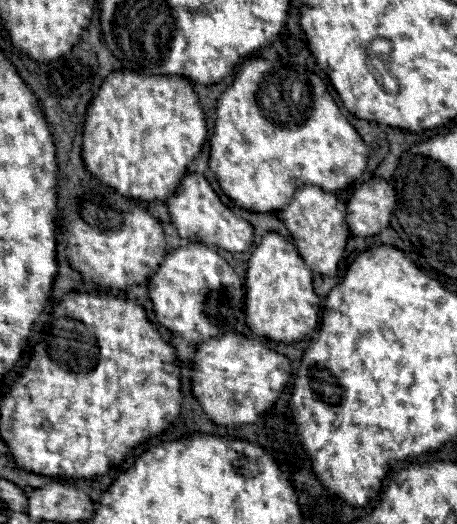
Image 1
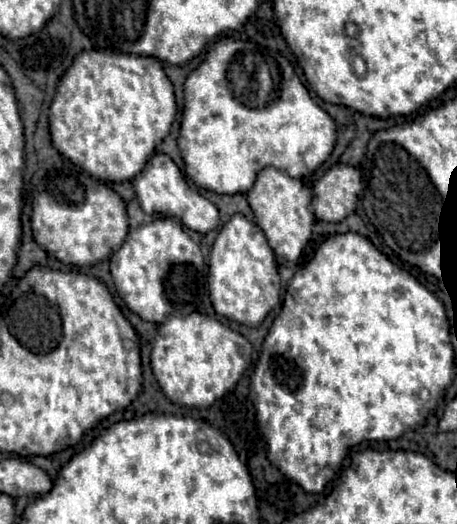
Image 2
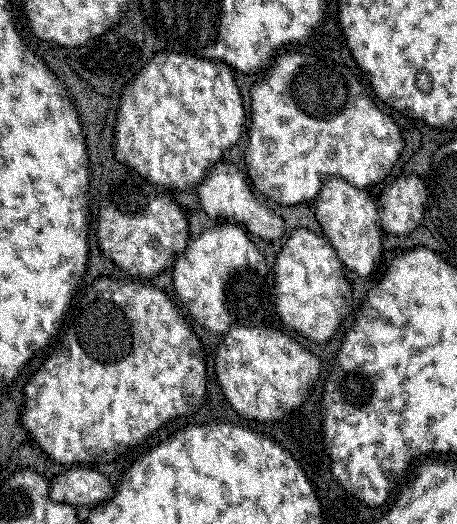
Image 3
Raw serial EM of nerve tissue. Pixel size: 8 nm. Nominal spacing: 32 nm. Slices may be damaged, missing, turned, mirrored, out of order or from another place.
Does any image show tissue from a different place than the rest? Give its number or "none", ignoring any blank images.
none

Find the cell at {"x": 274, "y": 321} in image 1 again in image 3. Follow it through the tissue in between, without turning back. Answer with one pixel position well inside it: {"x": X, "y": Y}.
{"x": 312, "y": 295}

